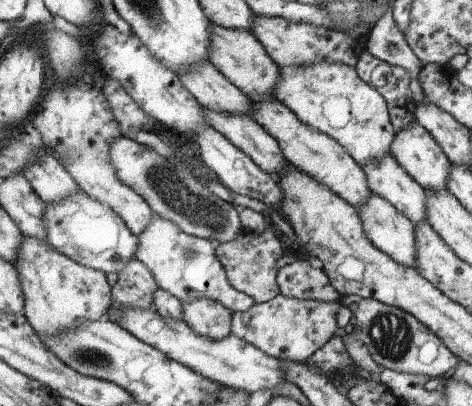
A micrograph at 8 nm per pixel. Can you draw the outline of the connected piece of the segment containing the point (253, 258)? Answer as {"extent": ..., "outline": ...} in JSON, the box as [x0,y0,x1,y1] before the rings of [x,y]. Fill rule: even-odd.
{"extent":[218,225,282,303],"outline":[[[273,225],[267,226],[263,234],[245,232],[232,242],[220,244],[218,256],[223,268],[227,270],[231,286],[238,292],[252,296],[256,303],[276,299],[276,296],[281,294],[279,284],[276,284],[276,272],[278,272],[276,264],[278,264],[278,258],[282,256],[282,244],[274,234]]]}

